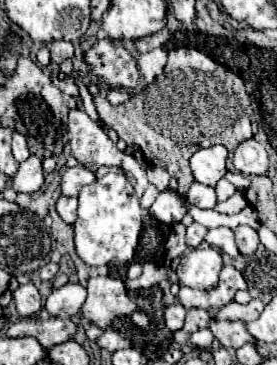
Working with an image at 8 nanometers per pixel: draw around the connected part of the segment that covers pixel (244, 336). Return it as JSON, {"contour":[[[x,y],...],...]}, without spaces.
{"contour":[[[210,319],[210,331],[214,333],[214,337],[226,347],[226,349],[238,349],[248,341],[256,339],[246,331],[246,323],[244,321],[220,321],[220,319]]]}

